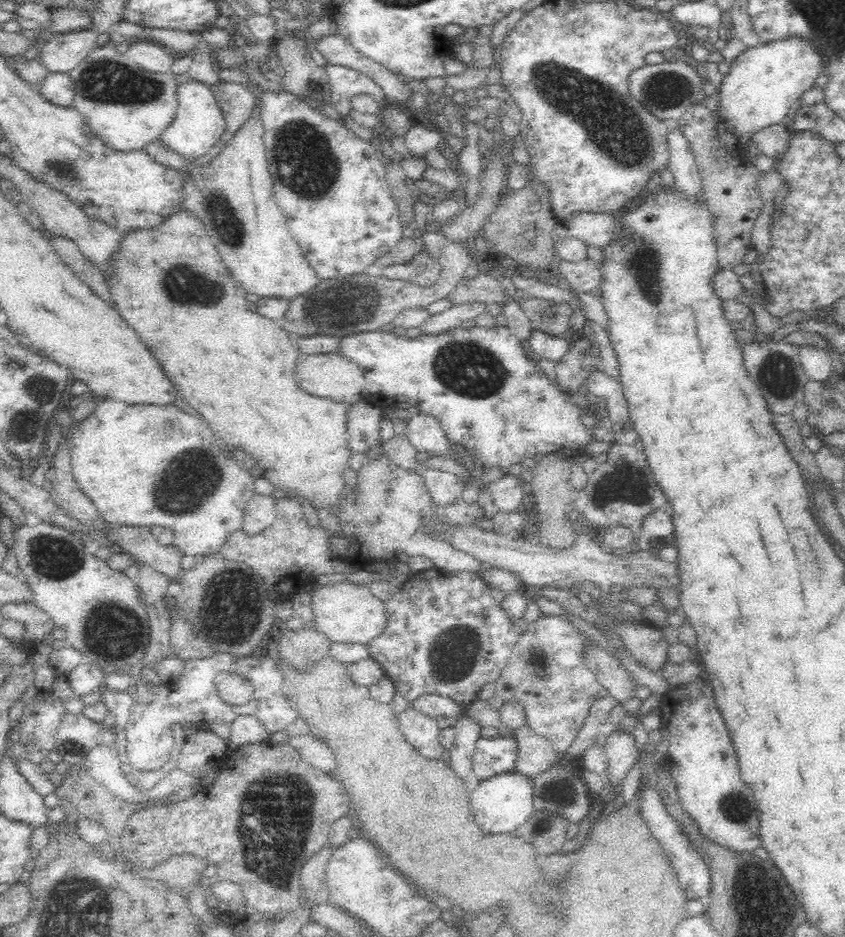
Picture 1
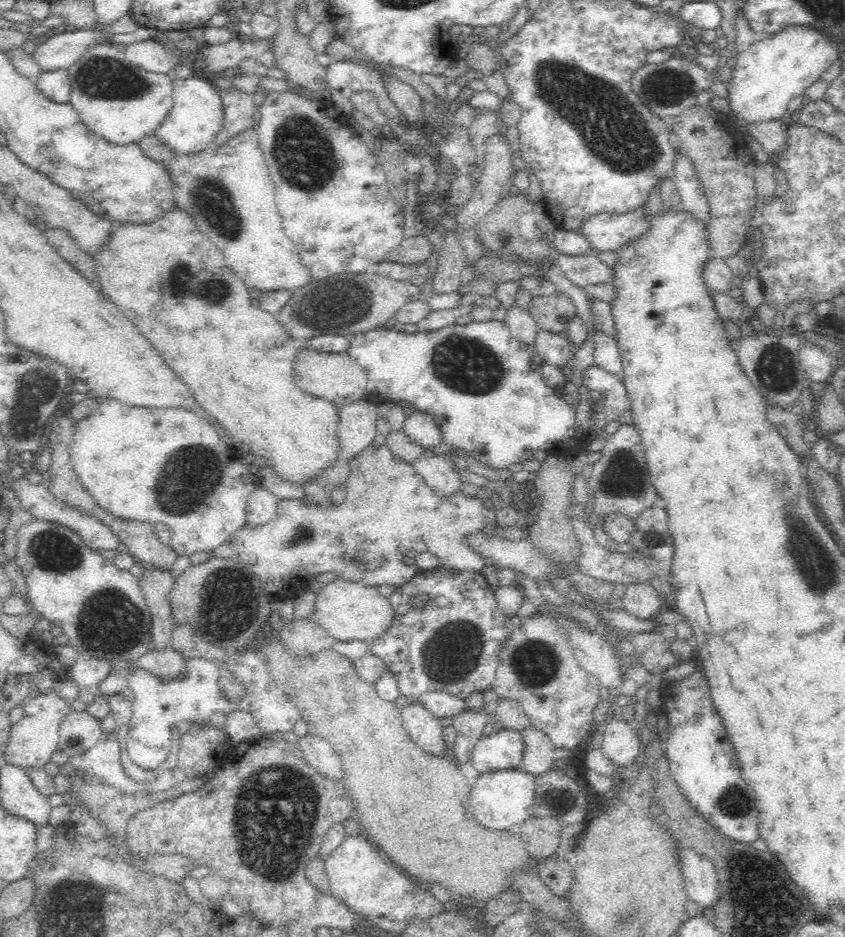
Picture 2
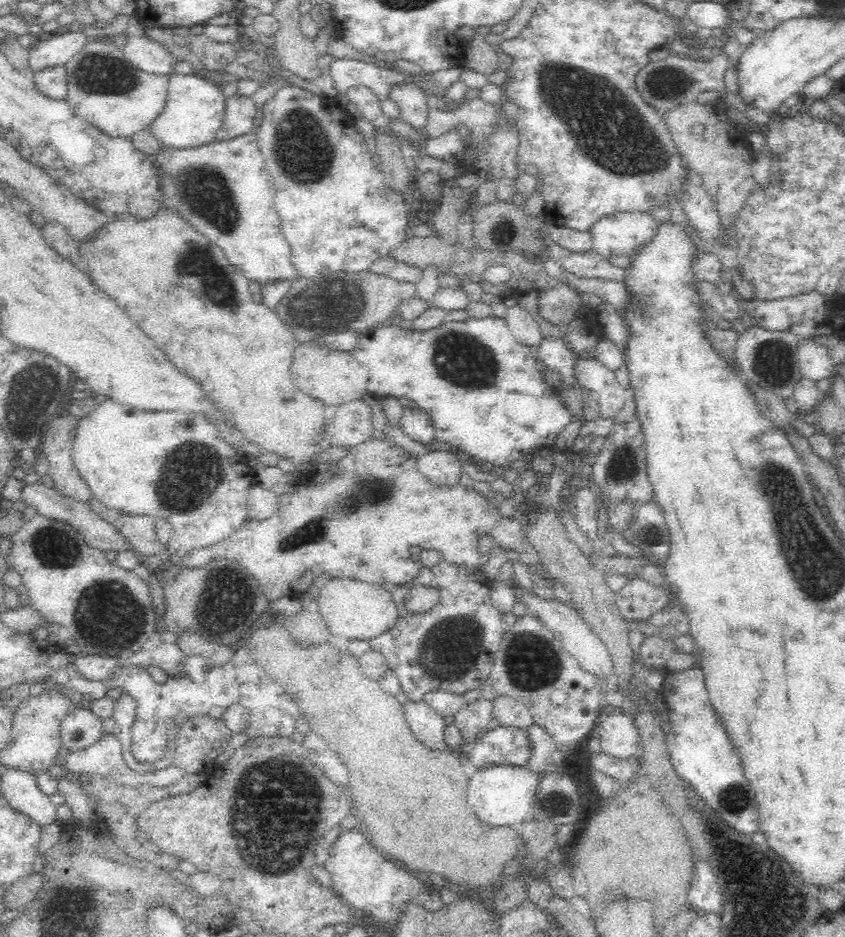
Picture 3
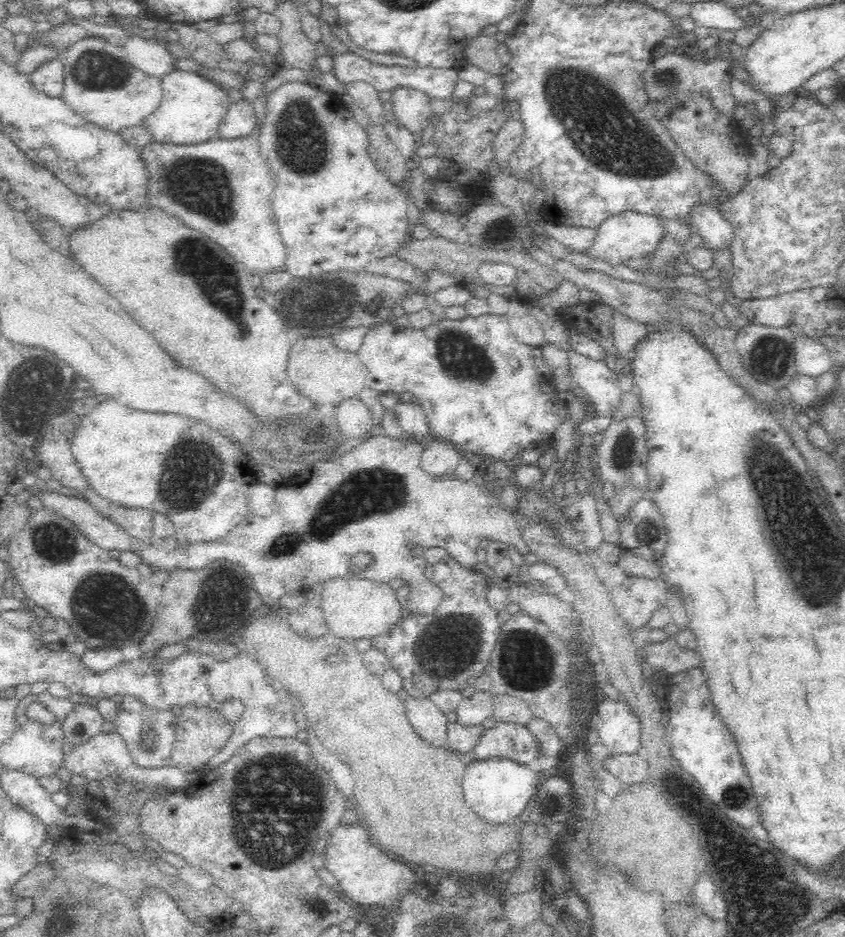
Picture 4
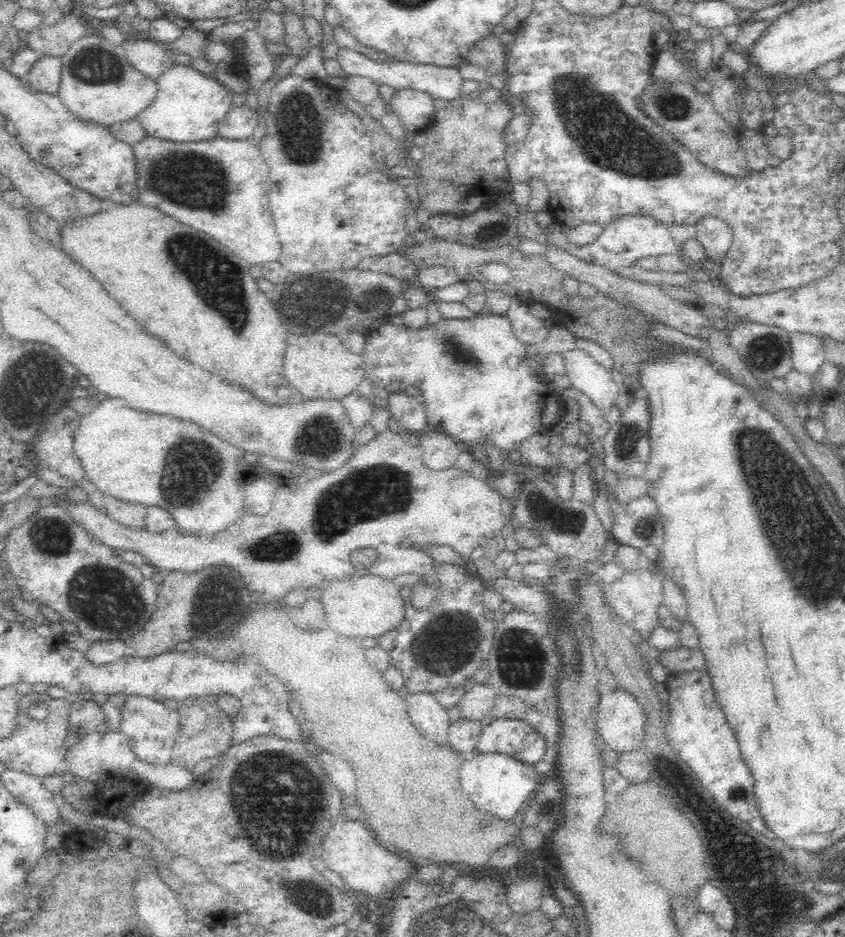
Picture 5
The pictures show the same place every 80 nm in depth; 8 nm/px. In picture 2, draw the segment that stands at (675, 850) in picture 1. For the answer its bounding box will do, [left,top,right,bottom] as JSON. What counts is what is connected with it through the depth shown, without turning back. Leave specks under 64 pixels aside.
[683,849,720,911]

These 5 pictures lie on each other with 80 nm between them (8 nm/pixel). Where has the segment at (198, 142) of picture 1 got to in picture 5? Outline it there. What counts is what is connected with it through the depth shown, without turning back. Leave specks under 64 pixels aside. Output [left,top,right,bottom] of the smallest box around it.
[135,63,233,142]

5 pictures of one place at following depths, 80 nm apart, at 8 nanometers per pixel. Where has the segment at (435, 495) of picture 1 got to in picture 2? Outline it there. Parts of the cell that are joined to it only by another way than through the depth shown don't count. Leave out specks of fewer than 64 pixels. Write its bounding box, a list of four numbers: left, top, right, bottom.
[413,453,462,494]

